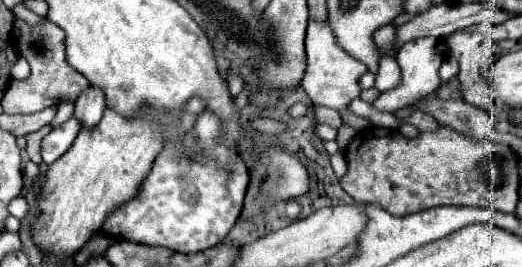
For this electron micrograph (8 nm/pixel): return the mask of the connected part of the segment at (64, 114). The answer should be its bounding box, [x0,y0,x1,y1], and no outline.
[51,100,73,128]

